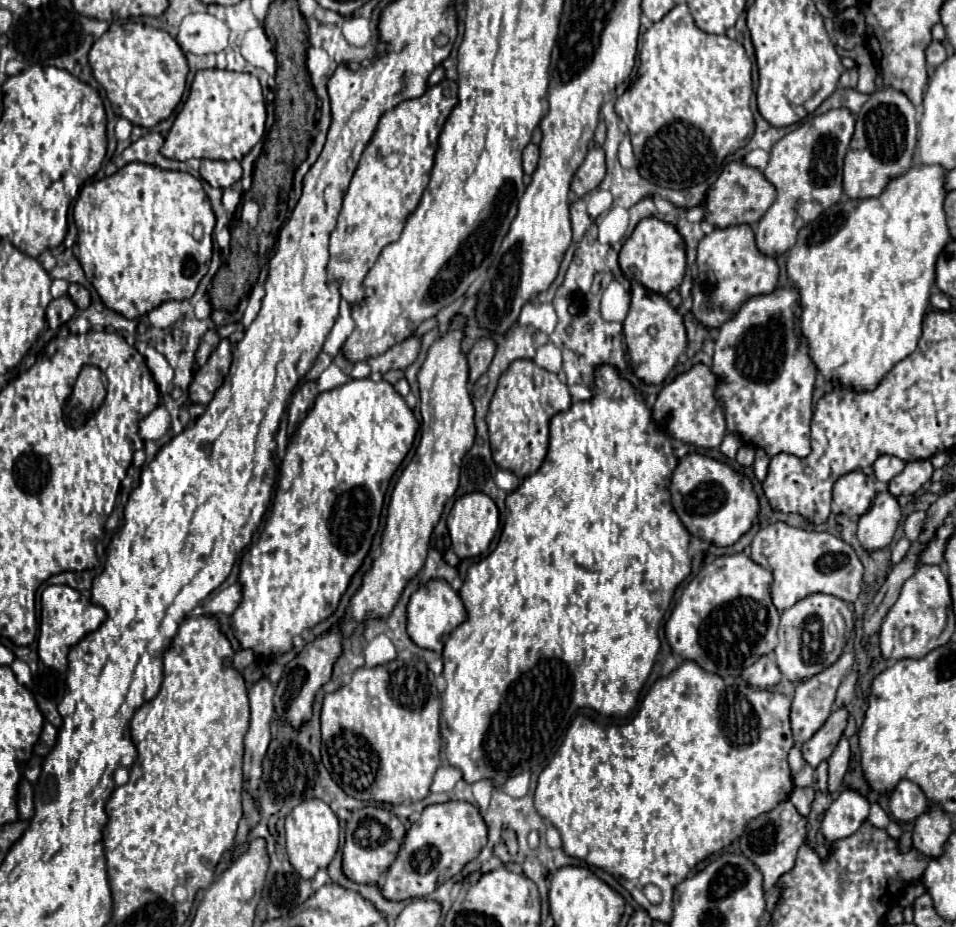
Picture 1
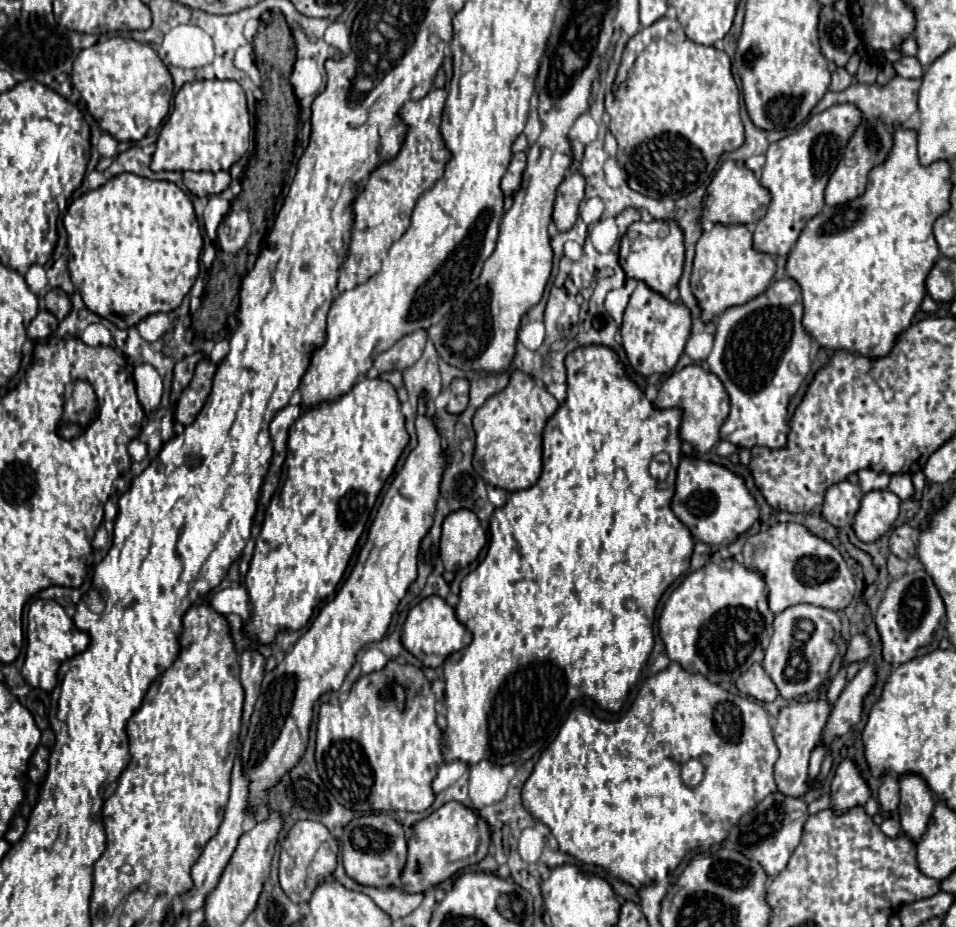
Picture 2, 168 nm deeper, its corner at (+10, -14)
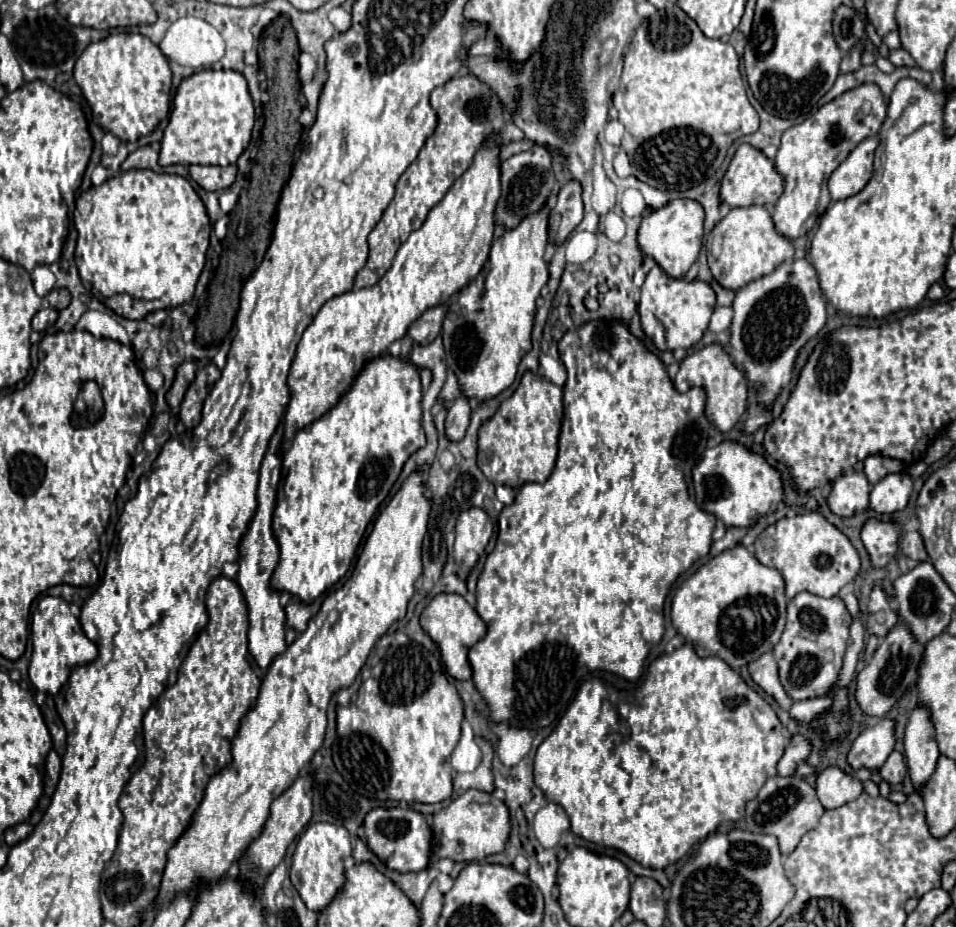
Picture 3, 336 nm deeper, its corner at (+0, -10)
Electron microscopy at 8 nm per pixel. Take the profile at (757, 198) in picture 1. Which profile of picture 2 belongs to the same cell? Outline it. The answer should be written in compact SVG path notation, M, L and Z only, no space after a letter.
M725 160L717 174L713 176L711 184L707 186L707 196L705 196L705 212L723 212L719 216L719 222L725 224L751 224L757 222L765 216L767 206L771 202L769 190L761 186L761 182L755 178L755 174L745 168L745 164L735 162L735 160Z

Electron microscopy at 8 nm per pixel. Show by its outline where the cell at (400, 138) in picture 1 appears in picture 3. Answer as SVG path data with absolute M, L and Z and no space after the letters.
M461 74L451 78L447 84L435 88L429 100L437 114L437 128L427 138L415 162L399 178L391 204L387 206L383 218L369 234L369 258L367 264L355 276L355 288L373 286L379 278L385 276L401 246L401 240L405 242L413 230L421 228L427 212L445 196L451 184L469 168L475 152L479 150L483 138L489 132L497 130L499 132L497 140L501 144L525 138L523 130L517 128L515 122L511 122L511 118L505 114L505 108L497 98L497 94L489 86L475 80L475 76Z

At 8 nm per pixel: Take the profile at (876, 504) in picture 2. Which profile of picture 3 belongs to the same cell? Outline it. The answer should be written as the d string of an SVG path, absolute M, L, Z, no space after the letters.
M891 474L879 480L871 490L871 510L875 514L893 514L907 506L911 496L911 476L909 474Z

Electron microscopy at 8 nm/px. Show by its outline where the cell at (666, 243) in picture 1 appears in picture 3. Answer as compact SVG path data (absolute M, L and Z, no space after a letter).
M673 200L667 206L643 218L639 228L639 248L645 256L653 258L671 278L683 278L695 264L703 238L703 206L695 200Z

